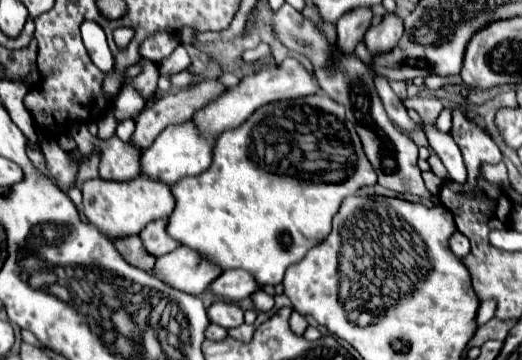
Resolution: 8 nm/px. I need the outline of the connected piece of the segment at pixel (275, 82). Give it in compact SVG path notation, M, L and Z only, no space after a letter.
M285 58L279 66L265 68L257 74L251 74L251 76L243 78L239 86L227 88L215 102L211 102L203 110L199 110L193 116L193 120L199 126L201 134L217 136L219 132L241 126L241 122L245 122L249 118L249 114L253 114L257 108L261 108L269 102L301 98L301 96L309 96L309 94L315 94L315 92L317 92L317 84L313 82L313 74L309 70L305 70L295 58Z

